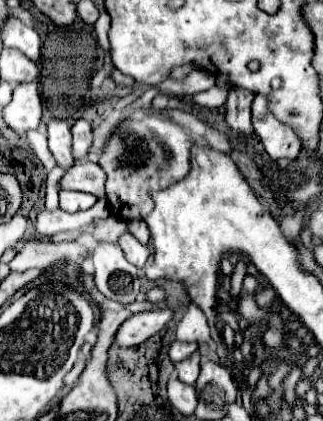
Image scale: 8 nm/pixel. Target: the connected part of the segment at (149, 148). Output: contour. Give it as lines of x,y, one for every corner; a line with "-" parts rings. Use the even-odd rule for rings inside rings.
146,113
142,121
120,123
114,129
112,137
108,139
108,147
98,161
98,165
108,175
106,197
110,201
112,211
128,221
146,217
152,211
152,199
148,193
168,187
170,183
182,179
190,171
188,151
190,151
192,143
194,143
194,139
184,127
172,123
168,117
162,117
162,115
-
160,143
170,147
170,151
172,151
170,161
164,161
166,155
164,155

